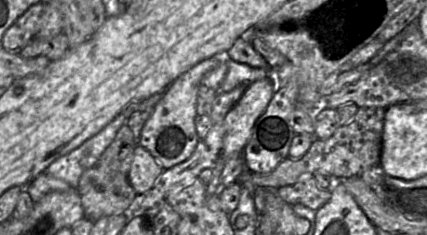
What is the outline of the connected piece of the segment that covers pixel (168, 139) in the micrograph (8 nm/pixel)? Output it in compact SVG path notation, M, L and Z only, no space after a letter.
M219 53L207 58L177 77L165 90L161 100L155 105L145 122L138 141L166 170L187 160L199 141L196 133L195 118L197 116L198 90L202 77L214 69L220 62L227 60L226 53Z

